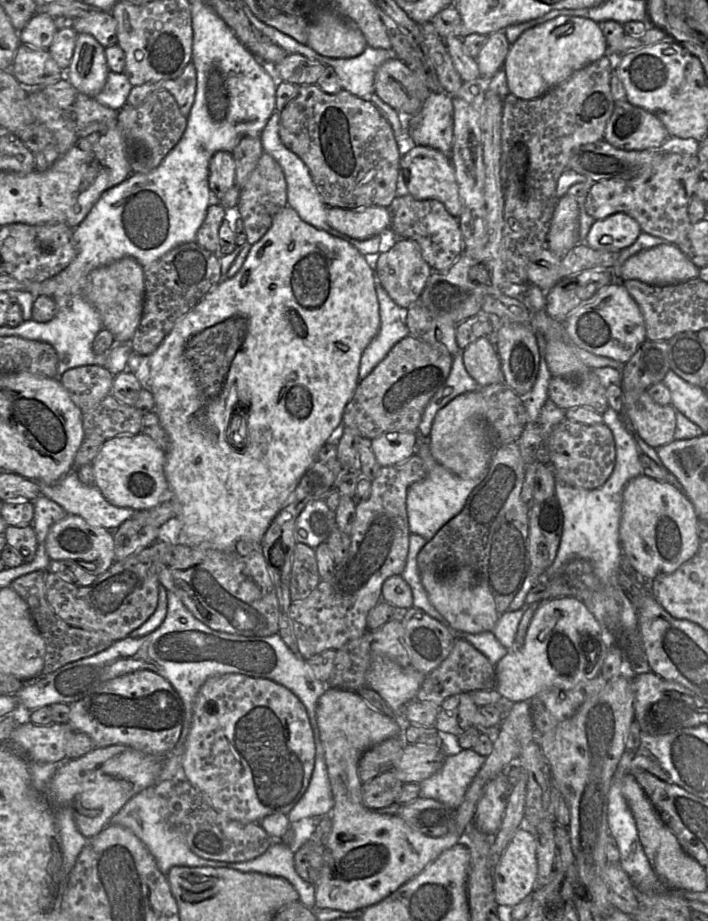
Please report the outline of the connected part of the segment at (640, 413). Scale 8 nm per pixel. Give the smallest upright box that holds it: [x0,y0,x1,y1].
[628,391,675,449]

